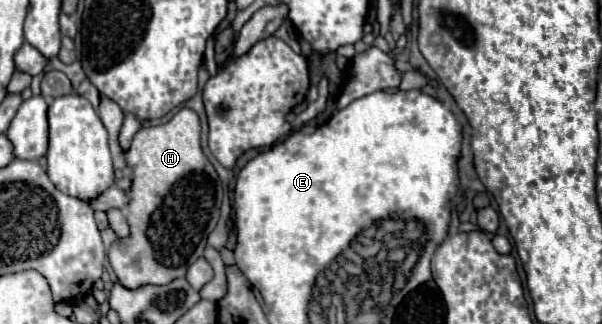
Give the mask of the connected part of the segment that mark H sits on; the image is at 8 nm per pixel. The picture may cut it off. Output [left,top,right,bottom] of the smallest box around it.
[109,108,219,288]

